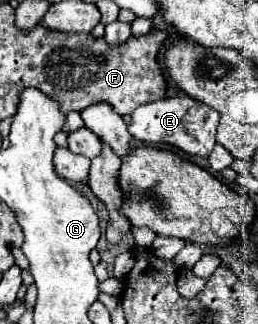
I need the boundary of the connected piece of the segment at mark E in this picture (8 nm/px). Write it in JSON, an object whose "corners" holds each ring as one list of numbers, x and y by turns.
{"corners":[[178,95,178,97,164,97,154,103,146,103,138,107,132,113,132,123,128,125,128,131,132,137,146,145,156,145,156,143,166,143,174,145,180,151,188,155,198,155,198,157,208,157,212,147,216,145,216,127,220,123,220,113,210,109,208,105,202,105,200,101,194,101,188,95]]}

